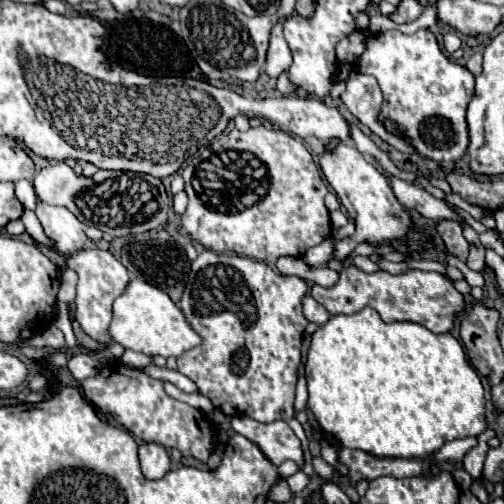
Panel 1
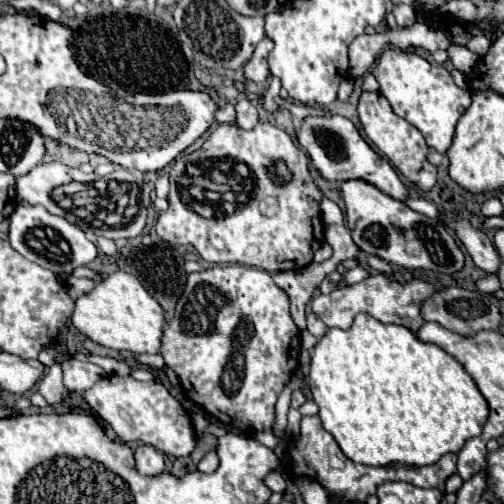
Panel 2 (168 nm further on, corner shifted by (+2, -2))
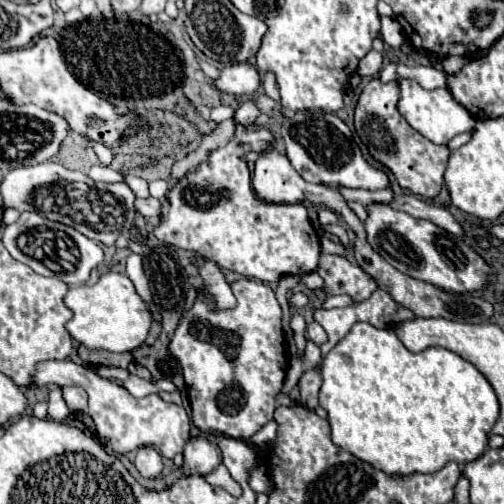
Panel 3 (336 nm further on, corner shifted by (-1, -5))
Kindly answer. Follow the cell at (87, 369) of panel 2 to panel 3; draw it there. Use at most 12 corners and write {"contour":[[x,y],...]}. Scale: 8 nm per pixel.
{"contour":[[63,387],[63,399],[71,411],[85,411],[83,387]]}

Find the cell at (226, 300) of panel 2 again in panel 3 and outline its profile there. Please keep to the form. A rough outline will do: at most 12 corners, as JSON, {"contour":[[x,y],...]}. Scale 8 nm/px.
{"contour":[[257,279],[233,309],[205,289],[179,361],[201,431],[249,441],[289,369],[283,313]]}

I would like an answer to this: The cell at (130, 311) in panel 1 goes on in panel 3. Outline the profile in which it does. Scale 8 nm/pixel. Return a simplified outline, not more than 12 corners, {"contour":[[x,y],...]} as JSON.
{"contour":[[123,273],[71,287],[67,331],[81,345],[127,353],[151,313]]}

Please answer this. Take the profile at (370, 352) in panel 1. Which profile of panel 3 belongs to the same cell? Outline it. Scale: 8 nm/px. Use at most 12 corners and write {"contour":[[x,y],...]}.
{"contour":[[355,323],[321,365],[337,447],[475,461],[499,417],[459,355]]}

